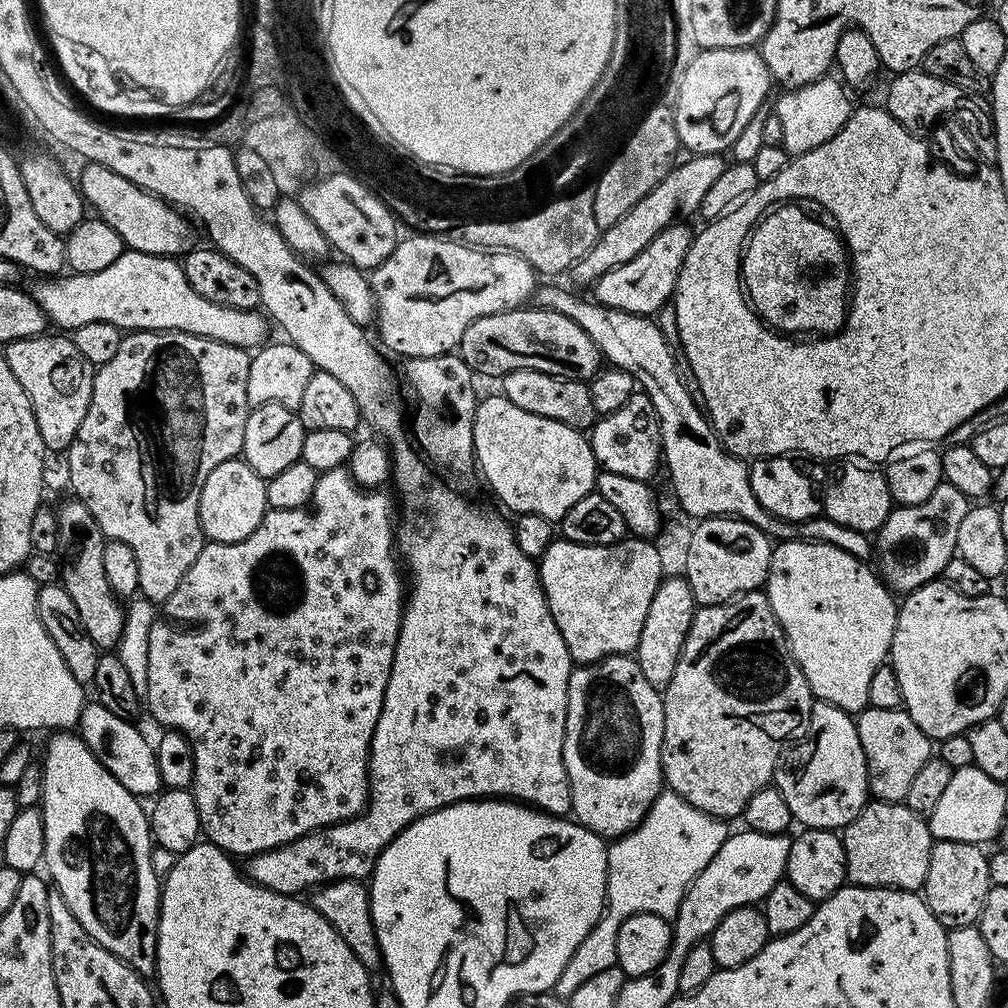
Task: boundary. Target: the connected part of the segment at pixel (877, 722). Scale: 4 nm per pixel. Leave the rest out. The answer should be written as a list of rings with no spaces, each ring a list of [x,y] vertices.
[[[871,706],[855,717],[858,742],[866,754],[868,790],[872,800],[885,800],[891,804],[904,801],[910,794],[910,785],[918,775],[918,770],[933,759],[933,741],[917,726],[914,718],[903,707],[882,710]]]

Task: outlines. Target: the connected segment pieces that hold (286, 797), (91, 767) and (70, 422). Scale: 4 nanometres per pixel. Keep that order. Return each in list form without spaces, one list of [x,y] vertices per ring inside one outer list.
[[[347,467],[319,473],[314,494],[304,508],[273,508],[265,512],[254,534],[242,542],[205,543],[190,570],[186,570],[186,578],[178,582],[178,590],[164,601],[153,622],[149,636],[146,712],[161,724],[161,729],[179,732],[188,740],[193,754],[190,791],[198,806],[201,833],[207,843],[218,846],[233,858],[257,856],[260,852],[280,848],[307,832],[317,832],[320,828],[354,818],[368,805],[368,755],[394,662],[406,599],[406,580],[396,569],[398,560],[394,555],[392,504],[394,508],[393,497],[391,500],[384,490],[358,487]]]
[[[56,734],[52,741],[48,744],[48,753],[42,759],[42,775],[44,785],[42,786],[42,798],[40,804],[44,813],[44,829],[46,830],[46,850],[44,851],[43,867],[48,868],[48,872],[52,875],[51,883],[54,885],[55,891],[62,894],[62,898],[66,898],[66,906],[70,906],[70,910],[74,914],[74,918],[78,918],[78,922],[82,922],[82,926],[87,930],[107,952],[113,952],[119,960],[124,960],[130,967],[136,969],[141,974],[148,974],[156,967],[156,927],[160,921],[160,889],[162,887],[161,877],[156,877],[156,868],[152,865],[152,852],[154,853],[154,841],[152,839],[152,829],[148,827],[148,812],[144,808],[141,801],[131,792],[126,790],[126,786],[122,786],[122,782],[118,782],[118,778],[114,778],[110,774],[110,770],[106,770],[106,766],[102,766],[102,762],[98,762],[98,758],[94,758],[94,754],[87,748],[84,741],[76,734]]]
[[[48,335],[12,340],[2,354],[10,370],[14,370],[14,378],[18,378],[22,390],[26,390],[30,398],[30,406],[34,410],[34,418],[38,422],[45,449],[49,453],[64,454],[74,442],[78,426],[82,426],[82,418],[86,418],[94,368],[86,362],[86,358],[82,358],[82,354],[78,354],[78,346],[74,346],[67,335]]]

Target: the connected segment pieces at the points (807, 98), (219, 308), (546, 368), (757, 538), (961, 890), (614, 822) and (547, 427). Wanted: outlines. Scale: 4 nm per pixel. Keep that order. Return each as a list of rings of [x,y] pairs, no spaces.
[[[821,78],[783,94],[785,96],[774,108],[774,115],[778,122],[782,122],[782,147],[793,157],[801,156],[804,152],[830,142],[830,138],[834,138],[834,134],[838,134],[838,130],[846,126],[849,116],[854,111],[854,104],[848,101],[849,93],[845,85],[836,78]]]
[[[125,250],[121,256],[114,258],[106,270],[81,272],[79,274],[60,274],[55,278],[37,279],[37,284],[30,288],[30,295],[43,310],[45,317],[57,324],[57,329],[71,330],[78,326],[87,326],[89,322],[110,322],[121,330],[139,330],[141,332],[189,332],[195,336],[205,336],[230,346],[245,350],[256,350],[269,339],[270,320],[263,311],[251,308],[238,310],[225,304],[202,298],[186,282],[183,263],[171,256],[155,256]]]
[[[525,306],[509,312],[499,312],[478,318],[466,326],[466,334],[462,334],[458,354],[468,363],[473,373],[499,378],[514,370],[538,370],[542,374],[560,376],[564,380],[583,380],[591,382],[602,367],[602,355],[598,346],[590,340],[589,334],[578,323],[565,314],[554,310]]]
[[[710,516],[697,524],[692,528],[683,577],[699,607],[724,604],[743,592],[755,592],[767,585],[774,544],[765,532],[732,516]]]
[[[937,840],[930,850],[930,870],[922,889],[924,901],[944,929],[970,926],[979,921],[986,898],[993,888],[988,865],[989,853],[978,844]]]
[[[608,656],[593,664],[573,667],[568,683],[564,765],[572,791],[571,815],[576,823],[605,838],[624,836],[638,827],[662,791],[660,751],[663,737],[663,695],[646,682],[635,658]]]
[[[495,394],[496,396],[488,396],[479,401],[476,406],[476,417],[474,418],[474,450],[476,451],[476,462],[479,471],[484,471],[484,476],[488,479],[488,484],[492,487],[492,492],[512,511],[512,514],[525,512],[526,514],[542,514],[542,518],[553,522],[559,522],[566,514],[566,510],[570,510],[570,506],[574,506],[574,502],[579,502],[581,498],[586,498],[586,494],[590,494],[596,487],[596,473],[598,465],[594,454],[592,453],[592,441],[579,428],[571,428],[562,422],[554,422],[550,418],[542,418],[538,414],[530,414],[526,410],[522,410],[519,406],[514,406],[514,402],[510,402],[503,394]]]

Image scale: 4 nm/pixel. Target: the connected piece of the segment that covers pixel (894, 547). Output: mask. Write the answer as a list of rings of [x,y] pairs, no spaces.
[[[943,482],[937,486],[934,494],[930,494],[930,498],[926,498],[926,502],[893,507],[886,522],[882,522],[882,526],[874,534],[874,568],[893,593],[913,592],[915,588],[921,588],[943,573],[946,562],[957,555],[958,526],[962,526],[962,518],[966,518],[969,507],[970,501],[962,494],[962,490]]]

